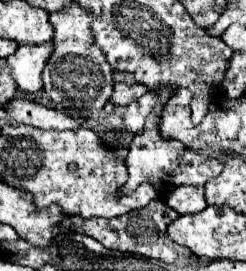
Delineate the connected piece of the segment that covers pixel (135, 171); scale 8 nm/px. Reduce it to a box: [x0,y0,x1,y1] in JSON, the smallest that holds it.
[119,116,185,198]

